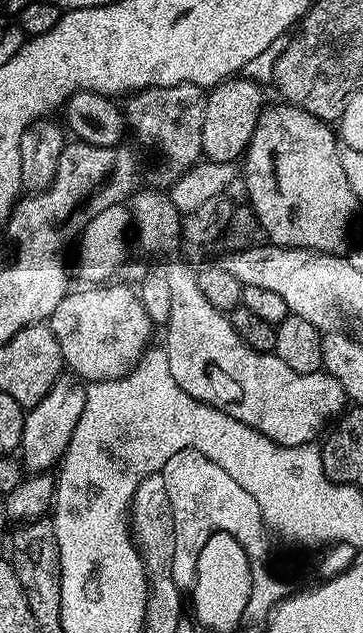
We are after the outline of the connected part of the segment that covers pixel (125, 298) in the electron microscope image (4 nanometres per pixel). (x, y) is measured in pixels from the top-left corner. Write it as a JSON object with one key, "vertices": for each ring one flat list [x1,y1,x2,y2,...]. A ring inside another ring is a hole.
{"vertices":[[114,284,99,285,98,294,66,293,48,319,69,373,87,383,107,382,124,376,141,362,151,345,152,327,148,312,144,312,144,304,138,299,137,289,110,285]]}

